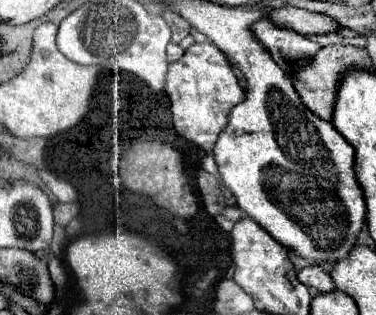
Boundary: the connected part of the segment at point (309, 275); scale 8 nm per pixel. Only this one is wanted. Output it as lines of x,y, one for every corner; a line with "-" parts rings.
306,266
298,272
298,280
310,290
310,294
320,294
320,292
332,292
332,280
328,272
322,270
322,266

